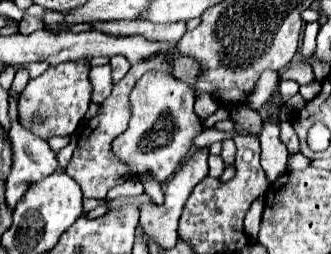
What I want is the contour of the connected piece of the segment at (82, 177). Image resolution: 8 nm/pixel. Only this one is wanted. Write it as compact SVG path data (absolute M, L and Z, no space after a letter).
M157 56L153 60L141 62L131 66L131 70L127 72L127 76L123 80L119 80L119 84L113 86L111 96L99 106L99 112L87 122L87 126L81 130L79 140L77 140L77 148L73 152L73 158L67 166L67 174L81 186L83 198L93 198L93 200L103 200L107 196L107 192L117 186L123 184L129 178L129 168L123 160L119 160L113 152L111 152L111 142L127 128L129 124L129 92L133 90L135 82L149 70L161 70L167 74L169 66L167 66L167 58L165 56Z

